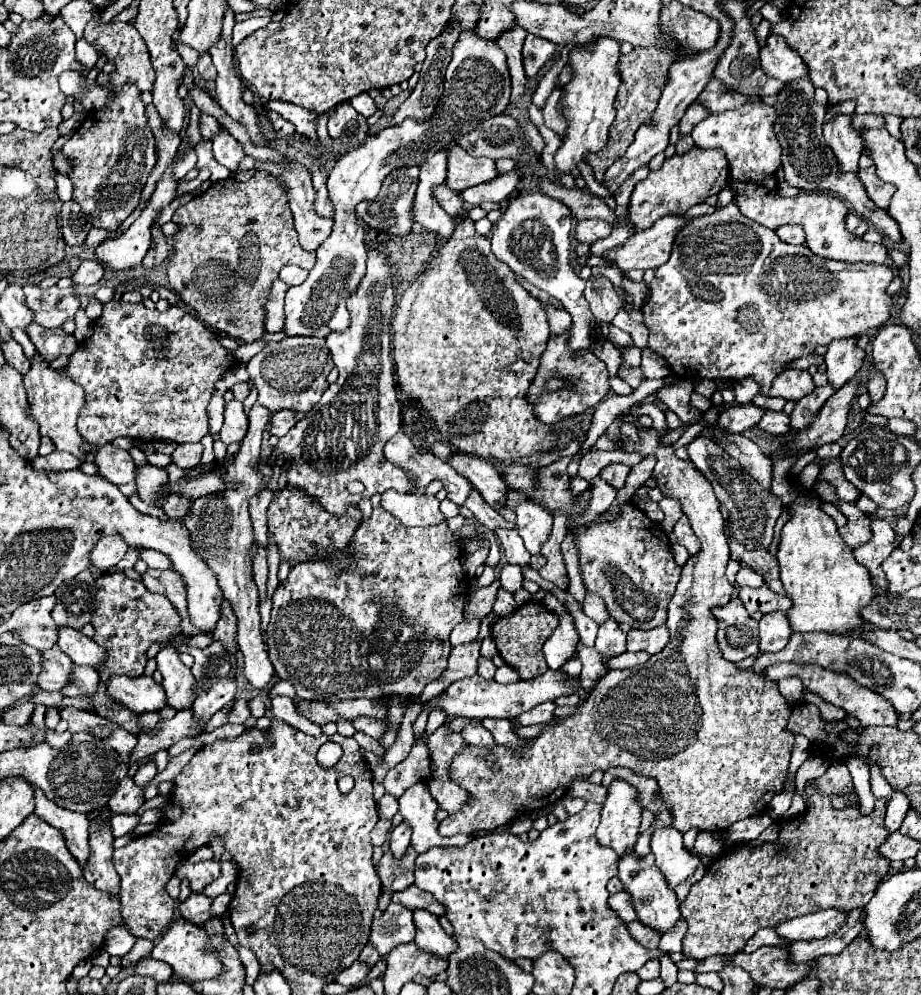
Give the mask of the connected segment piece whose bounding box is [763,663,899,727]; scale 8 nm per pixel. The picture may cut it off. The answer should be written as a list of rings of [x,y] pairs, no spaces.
[[[775,663],[771,667],[767,667],[767,671],[763,673],[763,677],[767,681],[781,681],[785,677],[797,677],[801,679],[803,687],[819,697],[823,697],[823,701],[843,709],[847,715],[853,715],[861,721],[863,727],[871,727],[871,725],[897,725],[899,717],[895,707],[891,707],[891,703],[887,703],[887,699],[883,699],[881,695],[875,695],[873,691],[861,687],[859,683],[855,683],[851,677],[847,675],[839,675],[833,671],[823,671],[823,667],[817,665],[799,665],[799,663]]]

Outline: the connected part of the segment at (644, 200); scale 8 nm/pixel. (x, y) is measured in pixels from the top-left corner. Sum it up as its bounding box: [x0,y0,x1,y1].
[629,147,729,231]

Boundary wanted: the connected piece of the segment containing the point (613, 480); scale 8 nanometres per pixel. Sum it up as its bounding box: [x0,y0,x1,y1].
[601,465,629,489]

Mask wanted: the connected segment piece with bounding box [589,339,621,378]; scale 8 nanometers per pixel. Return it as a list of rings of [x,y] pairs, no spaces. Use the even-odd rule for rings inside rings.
[[[599,339],[589,349],[606,364],[610,377],[618,377],[621,356],[618,348],[613,343],[607,339]]]

